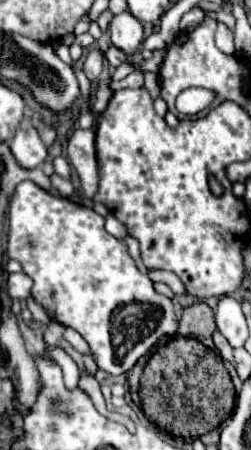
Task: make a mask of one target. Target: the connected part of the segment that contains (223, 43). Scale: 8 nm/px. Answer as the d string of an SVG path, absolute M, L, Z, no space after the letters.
M217 22L217 26L219 26L219 48L225 54L233 54L235 52L235 46L233 46L233 30L227 28L223 22Z

